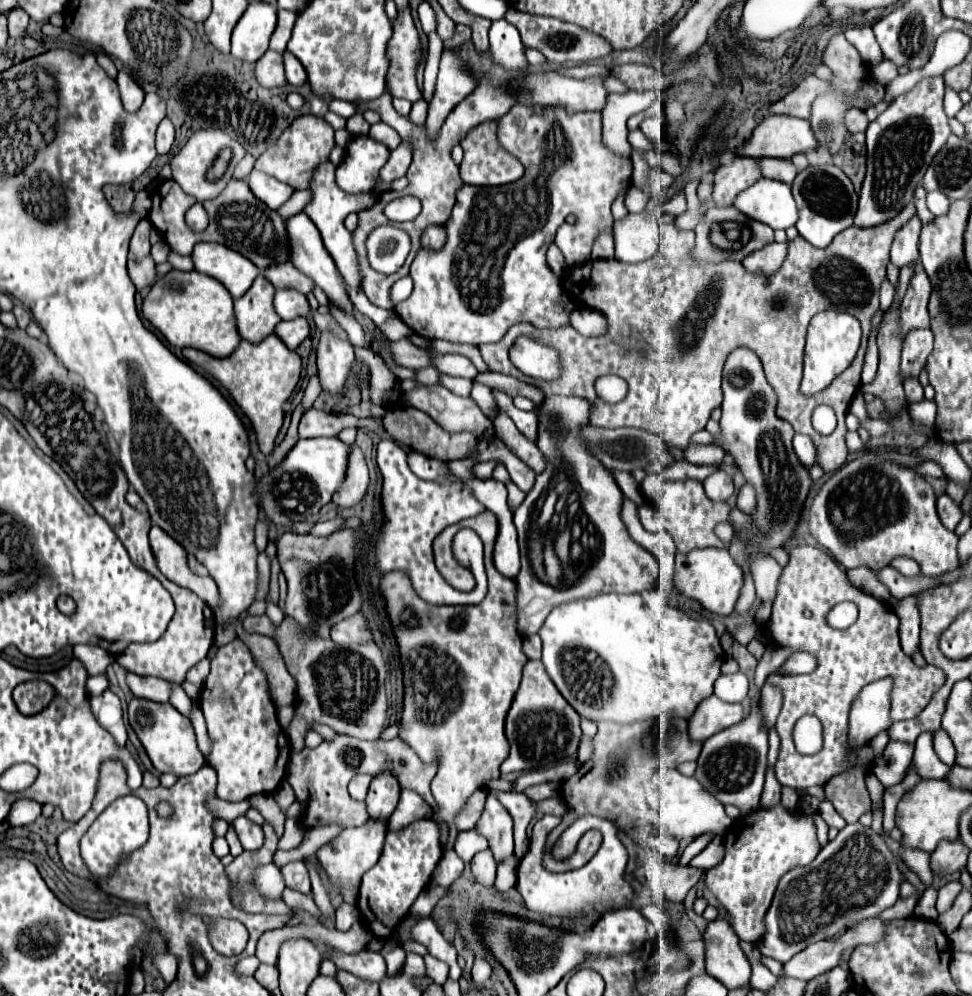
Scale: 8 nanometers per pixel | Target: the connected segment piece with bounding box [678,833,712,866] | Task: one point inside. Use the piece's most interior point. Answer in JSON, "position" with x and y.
{"position":[695,847]}

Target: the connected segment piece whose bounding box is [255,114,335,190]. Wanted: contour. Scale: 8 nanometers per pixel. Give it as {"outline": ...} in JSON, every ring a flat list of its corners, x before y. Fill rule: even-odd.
{"outline":[[303,114,303,116,295,118,295,122,279,136,279,140,257,158,255,170,265,172,265,174,285,182,285,184,293,186,295,190,305,190,311,186,313,172,317,170,317,166,329,162,329,154,331,154,333,146,335,146,333,128,319,116]]}

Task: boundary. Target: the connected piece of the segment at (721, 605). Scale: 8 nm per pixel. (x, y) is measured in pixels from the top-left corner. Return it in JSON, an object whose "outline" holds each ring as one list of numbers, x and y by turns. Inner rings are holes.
{"outline":[[701,548,691,550,689,554,677,554,673,584,681,594,699,600,711,612,725,616,733,612,739,600,739,592,743,588,743,572,727,548]]}

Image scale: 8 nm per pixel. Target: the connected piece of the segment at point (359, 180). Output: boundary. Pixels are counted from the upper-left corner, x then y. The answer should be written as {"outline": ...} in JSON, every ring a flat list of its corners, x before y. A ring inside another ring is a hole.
{"outline":[[367,136,353,138,341,166,335,170,337,186,351,194,369,192,387,158,389,158,387,146]]}

